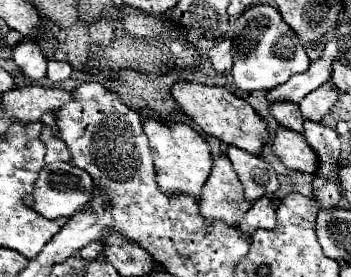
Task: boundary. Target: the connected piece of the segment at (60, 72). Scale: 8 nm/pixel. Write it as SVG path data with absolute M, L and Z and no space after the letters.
M50 61L48 63L48 79L54 83L68 79L70 73L72 73L72 67L68 63L62 63L62 61Z

